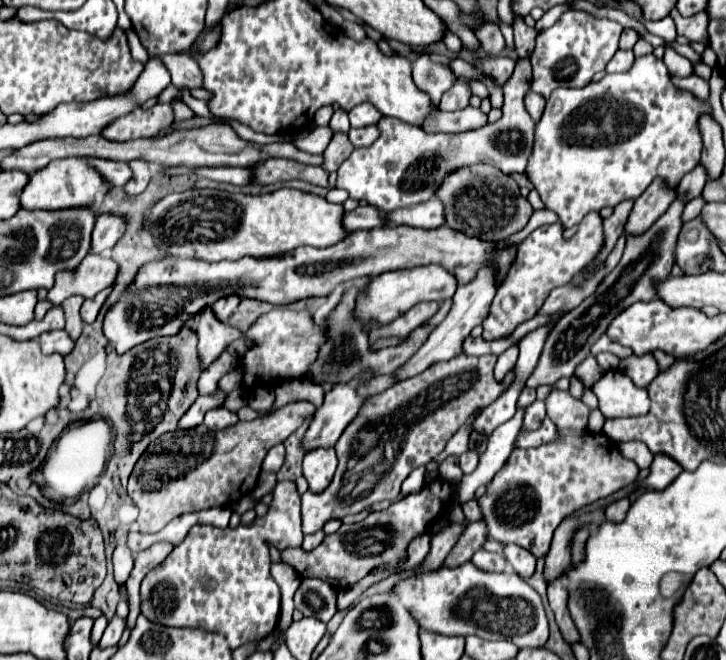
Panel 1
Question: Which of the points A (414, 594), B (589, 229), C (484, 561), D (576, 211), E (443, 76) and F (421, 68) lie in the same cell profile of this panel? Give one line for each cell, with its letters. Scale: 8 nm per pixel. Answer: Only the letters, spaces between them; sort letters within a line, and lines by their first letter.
A
B
C
D
E F

